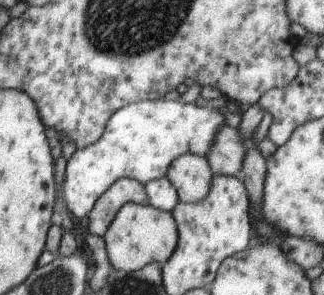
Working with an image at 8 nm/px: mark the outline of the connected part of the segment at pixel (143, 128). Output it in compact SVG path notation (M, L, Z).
M165 99L141 100L114 112L108 120L104 134L98 142L76 150L67 162L67 170L64 174L62 188L66 208L71 217L80 220L90 214L96 200L114 184L114 181L130 178L138 180L143 185L166 177L170 164L184 153L206 155L212 143L212 138L218 134L218 130L225 124L224 114L213 108L197 106L196 103L186 103L180 99L170 101Z

